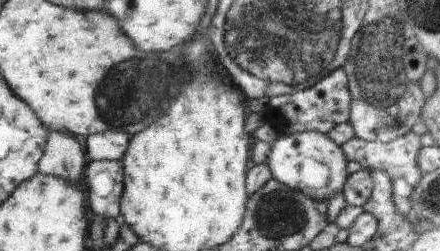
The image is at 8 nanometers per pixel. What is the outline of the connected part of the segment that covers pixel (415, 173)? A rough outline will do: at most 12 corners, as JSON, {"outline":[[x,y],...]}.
{"outline":[[412,131],[388,142],[353,137],[342,145],[348,161],[385,172],[397,187],[414,188],[420,136]]}

